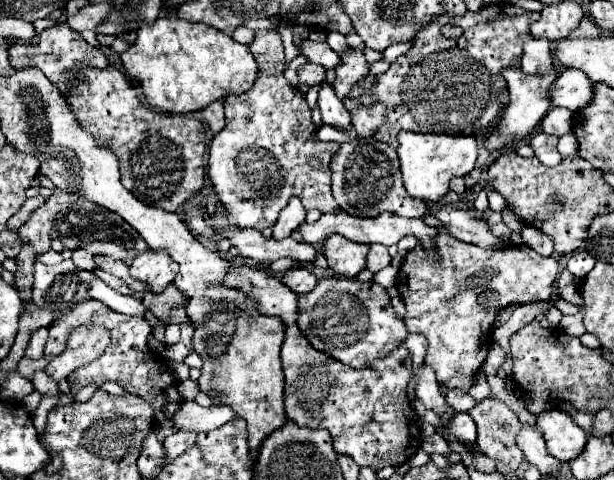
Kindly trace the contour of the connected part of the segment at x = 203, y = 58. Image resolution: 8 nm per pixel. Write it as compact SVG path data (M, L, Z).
M159 18L155 24L143 24L137 32L137 42L120 54L123 66L129 76L141 84L141 90L147 102L159 110L169 114L187 114L207 108L211 102L227 98L229 94L243 94L253 88L257 62L247 46L241 46L231 36L219 32L217 28L195 24L179 18Z

